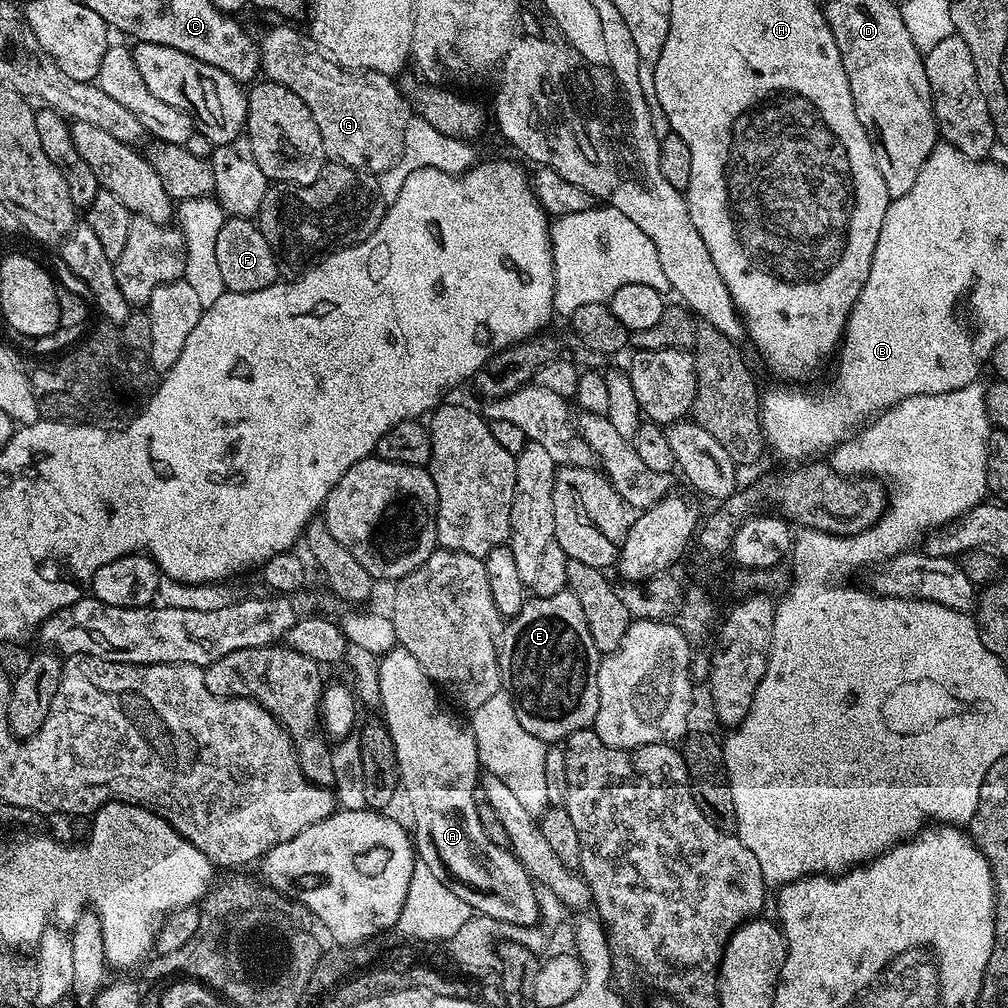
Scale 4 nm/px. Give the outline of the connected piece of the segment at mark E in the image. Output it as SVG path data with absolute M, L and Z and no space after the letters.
M565 590L550 597L533 595L525 599L522 610L507 621L498 645L500 683L503 691L512 697L518 722L545 742L563 742L570 734L583 728L592 728L598 714L598 666L602 653L591 638L586 617L578 598Z

